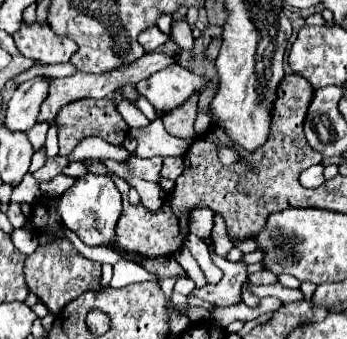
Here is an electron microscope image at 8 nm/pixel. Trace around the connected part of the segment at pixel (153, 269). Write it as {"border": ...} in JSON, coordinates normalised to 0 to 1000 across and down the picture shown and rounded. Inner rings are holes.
{"border":[[[380,752],[380,770],[438,805],[450,823],[490,823],[490,817],[542,817],[530,788],[501,764],[501,752],[461,752],[461,758],[403,758]]]}

